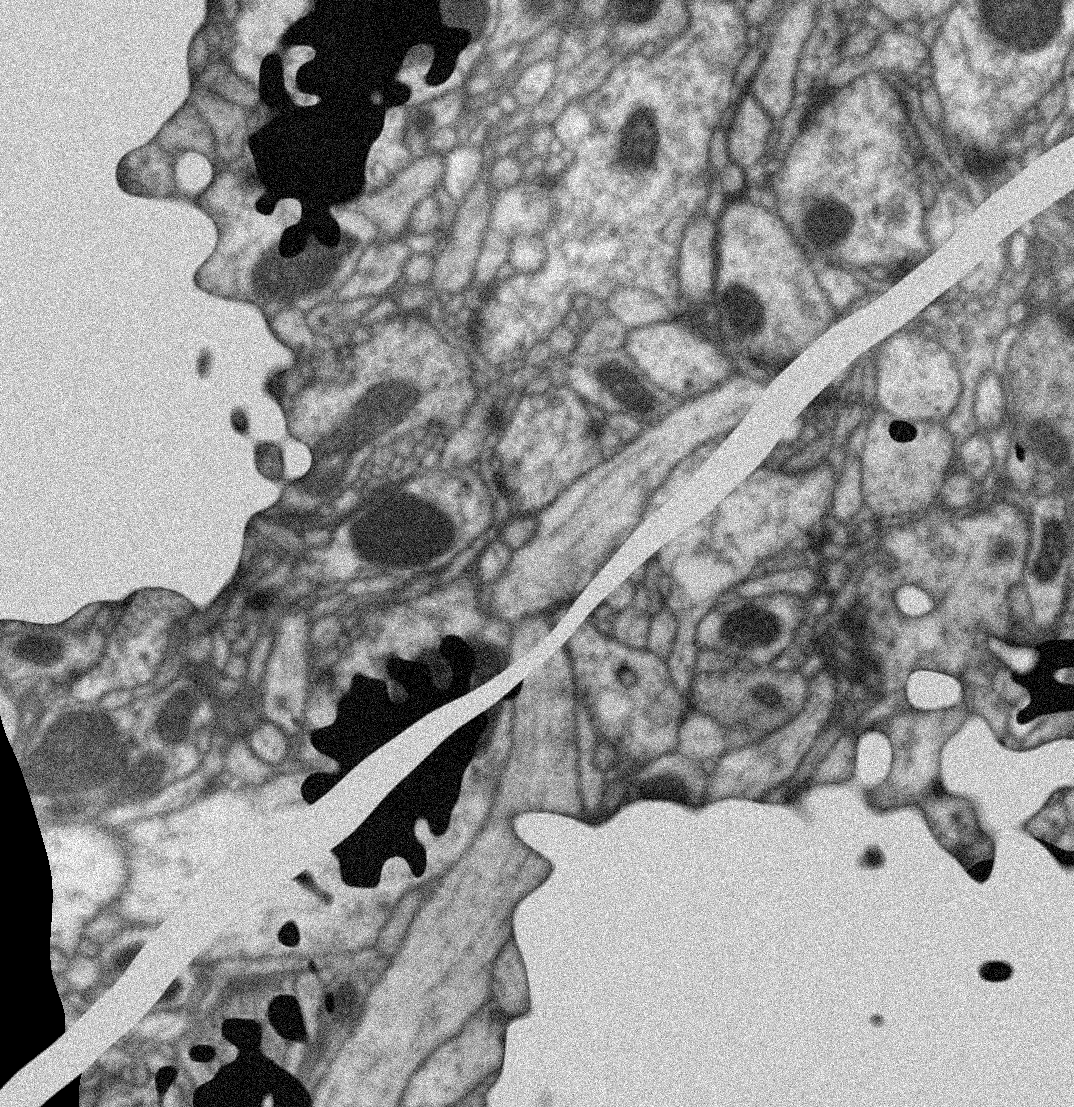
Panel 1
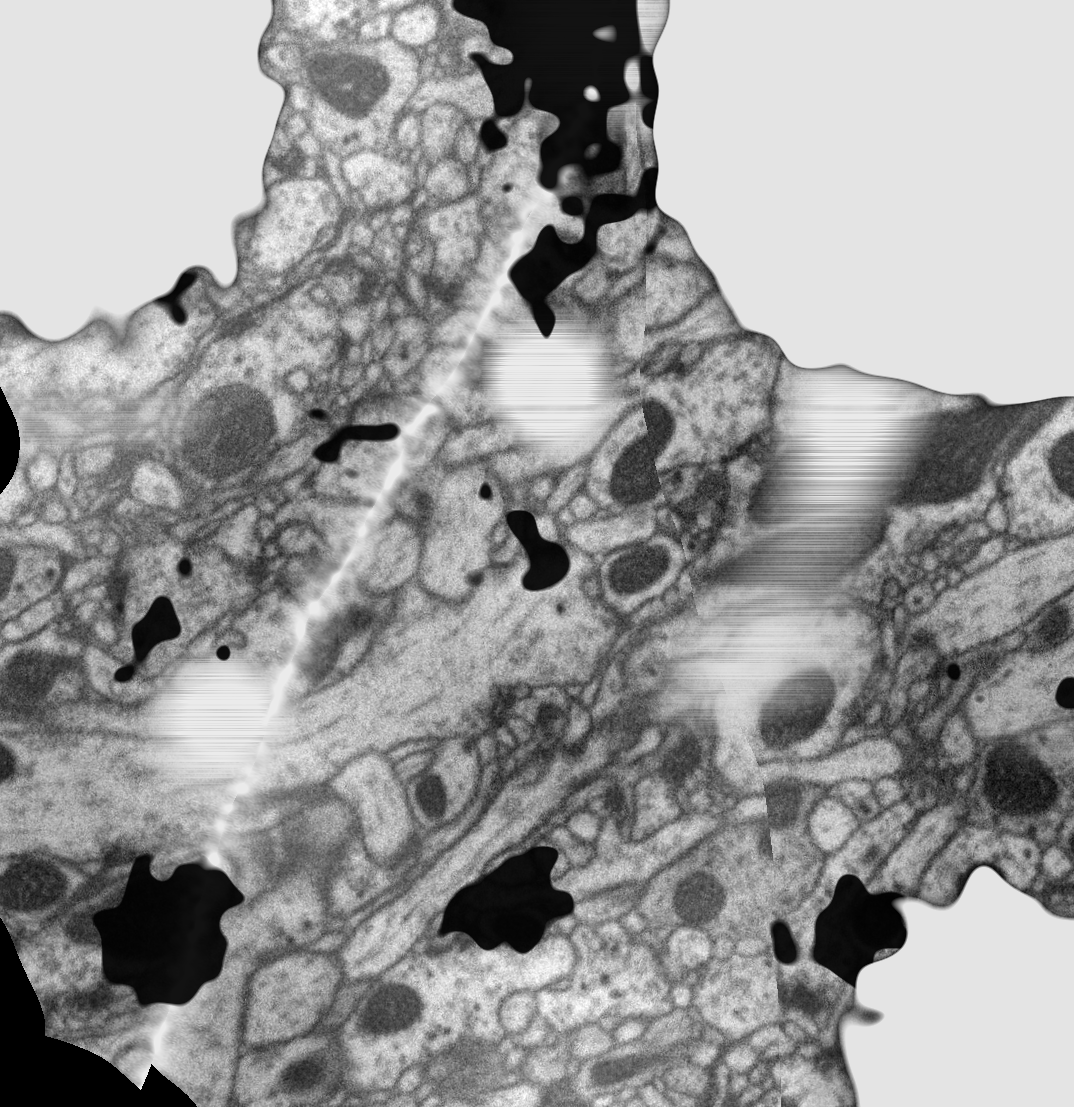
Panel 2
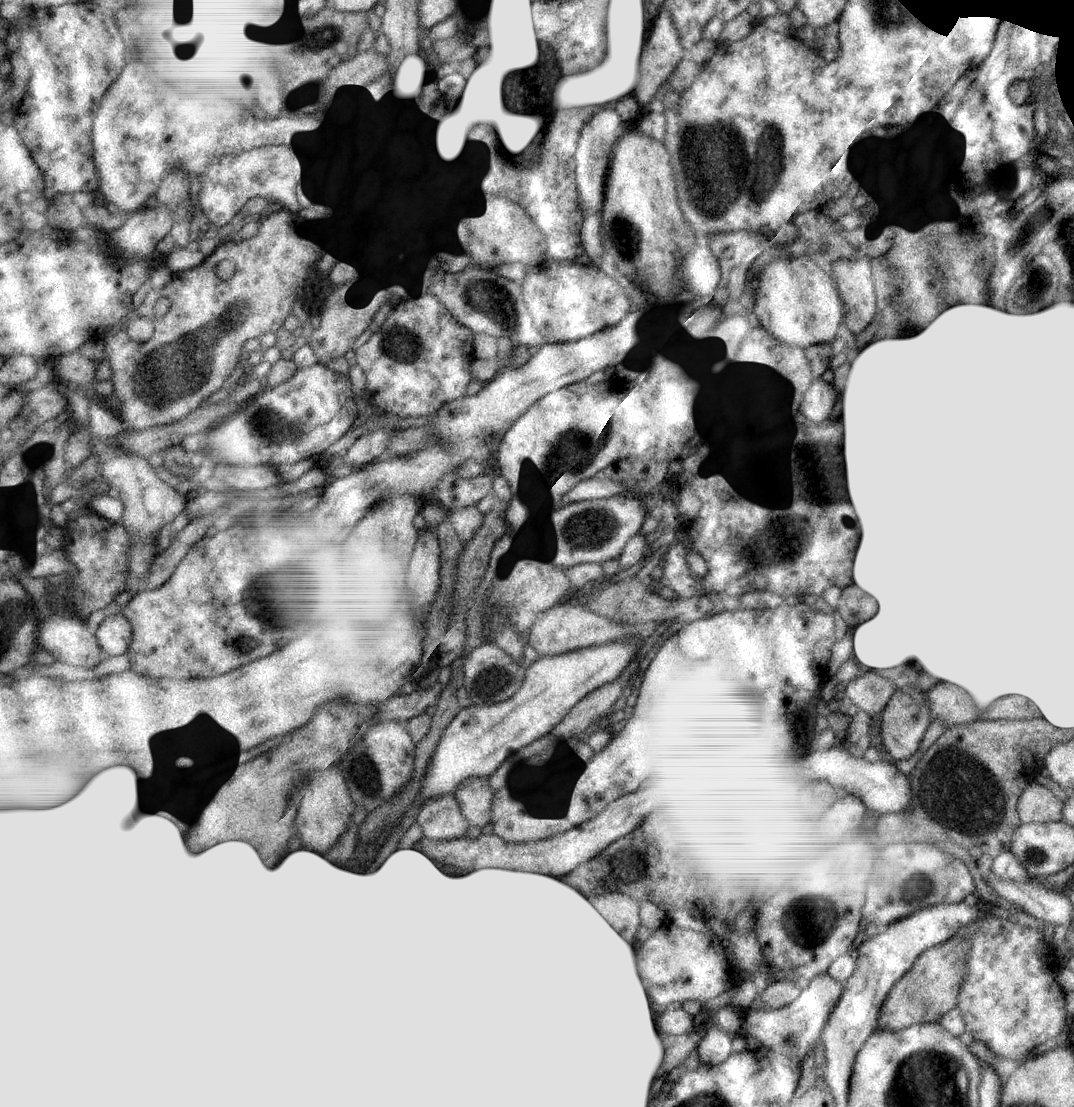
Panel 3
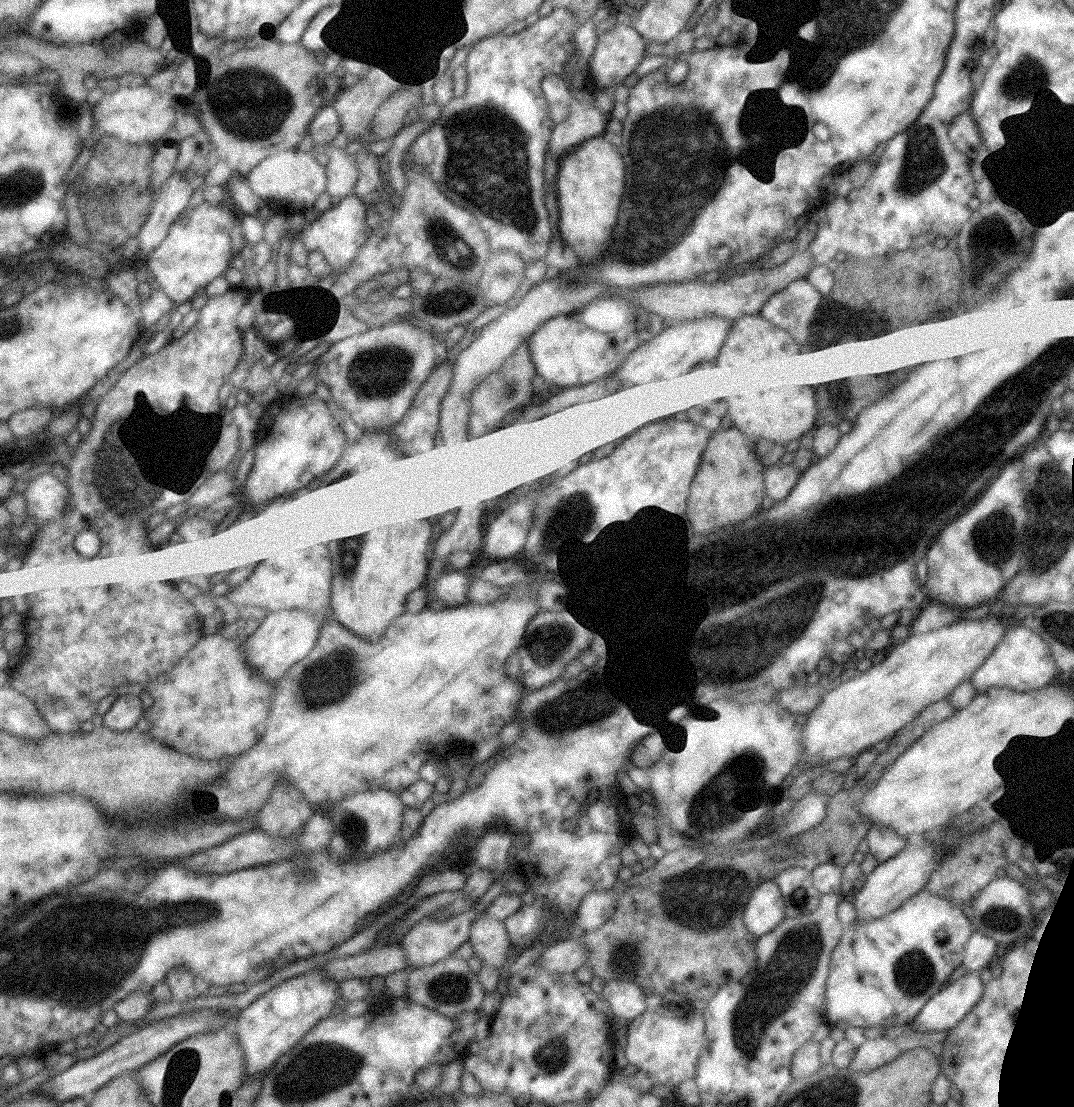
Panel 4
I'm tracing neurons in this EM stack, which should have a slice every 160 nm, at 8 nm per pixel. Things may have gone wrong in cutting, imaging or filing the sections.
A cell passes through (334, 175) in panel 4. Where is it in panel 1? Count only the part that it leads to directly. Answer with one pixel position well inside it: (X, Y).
(527, 254)

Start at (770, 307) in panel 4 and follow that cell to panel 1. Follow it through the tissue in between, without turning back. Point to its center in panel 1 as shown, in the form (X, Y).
(989, 405)

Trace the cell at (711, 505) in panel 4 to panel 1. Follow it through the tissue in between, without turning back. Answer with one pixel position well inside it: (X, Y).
(903, 466)

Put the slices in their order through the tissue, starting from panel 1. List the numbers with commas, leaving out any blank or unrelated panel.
1, 3, 2, 4

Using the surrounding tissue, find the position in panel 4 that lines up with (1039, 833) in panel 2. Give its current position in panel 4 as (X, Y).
(975, 912)

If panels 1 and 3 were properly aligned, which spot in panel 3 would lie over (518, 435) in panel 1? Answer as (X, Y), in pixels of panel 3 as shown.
(392, 349)

